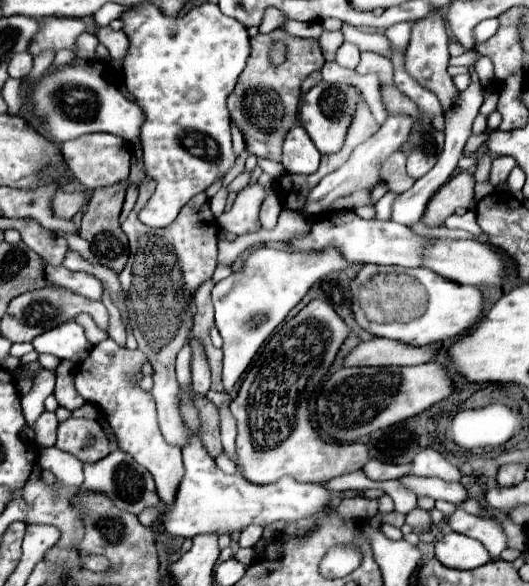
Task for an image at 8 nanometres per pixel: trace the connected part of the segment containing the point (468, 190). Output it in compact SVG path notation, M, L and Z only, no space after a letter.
M462 171L448 179L436 195L428 201L428 207L424 211L422 223L426 227L440 227L444 225L446 217L454 215L456 209L472 207L472 197L474 197L474 177L468 171Z

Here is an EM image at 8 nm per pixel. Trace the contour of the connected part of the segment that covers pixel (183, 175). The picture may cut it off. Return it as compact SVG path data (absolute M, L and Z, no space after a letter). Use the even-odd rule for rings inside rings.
M210 1L194 5L190 11L174 17L164 15L158 5L146 3L140 5L140 9L134 7L130 11L124 11L120 21L124 23L122 31L130 41L124 59L126 89L134 95L134 101L144 113L140 137L144 149L146 175L156 181L156 191L140 211L138 219L150 227L166 227L178 217L178 211L188 203L188 199L206 191L214 181L220 181L236 161L230 139L230 115L226 109L226 97L232 93L238 75L246 67L246 59L250 57L250 37L248 29L242 27L242 23L238 23L232 17L226 17L218 9L218 5ZM180 133L206 135L212 139L214 145L208 145L204 149L204 155L192 155L182 145Z

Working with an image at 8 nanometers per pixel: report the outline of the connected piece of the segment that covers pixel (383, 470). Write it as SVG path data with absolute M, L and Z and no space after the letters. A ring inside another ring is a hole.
M372 459L366 463L366 467L362 469L366 473L366 477L374 479L374 481L386 481L386 479L400 479L402 475L410 473L410 465L388 465L388 463L378 463L378 459Z

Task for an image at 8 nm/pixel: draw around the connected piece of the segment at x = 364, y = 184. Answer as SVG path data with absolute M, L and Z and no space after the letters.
M388 115L386 123L362 145L358 145L352 153L352 157L340 167L336 169L334 173L326 175L308 195L306 199L306 207L300 211L302 215L320 215L320 213L326 213L328 207L332 205L332 201L336 201L338 197L344 197L344 195L350 195L354 193L356 189L372 189L376 187L382 179L380 179L380 165L386 161L386 157L394 151L398 151L398 147L408 139L410 135L410 129L414 125L414 119L408 117L408 115Z

